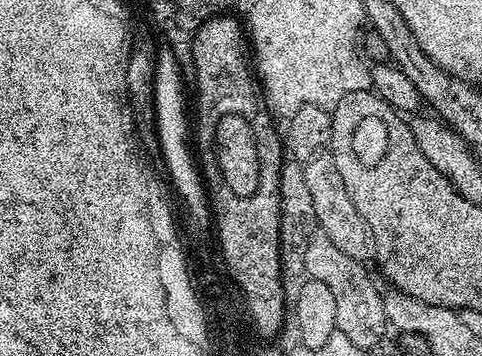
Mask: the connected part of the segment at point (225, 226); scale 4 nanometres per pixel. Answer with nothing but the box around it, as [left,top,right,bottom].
[189,16,289,340]

